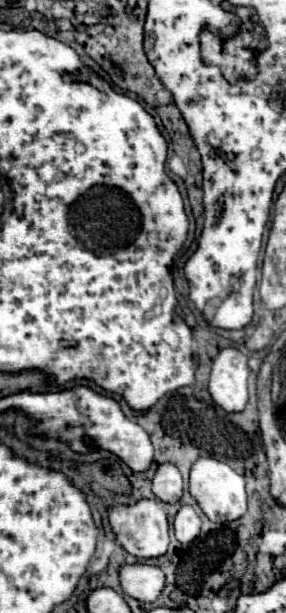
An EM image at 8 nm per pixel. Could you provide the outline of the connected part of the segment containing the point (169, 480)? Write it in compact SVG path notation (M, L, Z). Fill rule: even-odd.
M172 463L160 465L154 479L152 479L152 491L164 503L178 503L184 493L182 473L178 471L178 467Z

